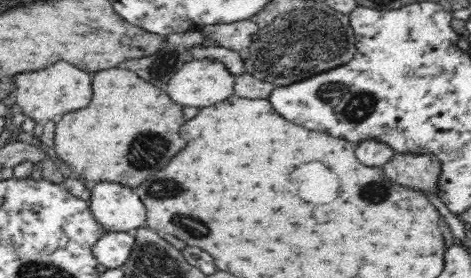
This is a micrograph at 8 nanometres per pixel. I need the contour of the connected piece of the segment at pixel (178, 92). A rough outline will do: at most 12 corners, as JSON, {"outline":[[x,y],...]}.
{"outline":[[192,58],[167,83],[179,105],[204,108],[234,94],[223,62]]}

